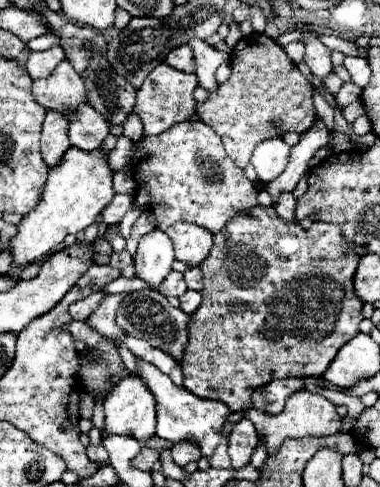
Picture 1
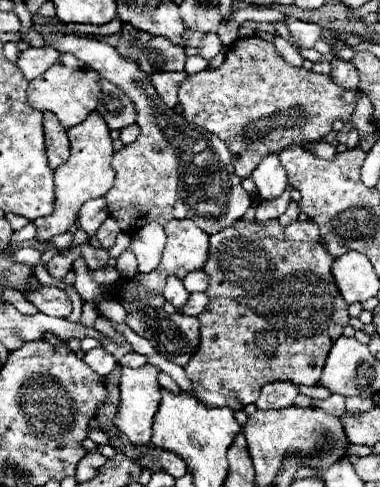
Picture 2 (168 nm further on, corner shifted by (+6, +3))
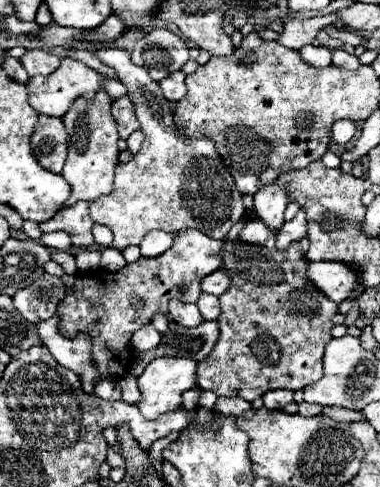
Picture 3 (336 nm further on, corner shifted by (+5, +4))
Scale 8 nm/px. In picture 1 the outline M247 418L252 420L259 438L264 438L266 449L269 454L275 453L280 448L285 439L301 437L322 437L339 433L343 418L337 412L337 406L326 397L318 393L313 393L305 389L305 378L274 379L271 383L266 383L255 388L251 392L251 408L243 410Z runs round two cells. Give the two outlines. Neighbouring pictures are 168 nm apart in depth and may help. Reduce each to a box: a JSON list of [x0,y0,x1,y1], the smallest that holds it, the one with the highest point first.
[[251,378,305,415],[243,389,343,454]]

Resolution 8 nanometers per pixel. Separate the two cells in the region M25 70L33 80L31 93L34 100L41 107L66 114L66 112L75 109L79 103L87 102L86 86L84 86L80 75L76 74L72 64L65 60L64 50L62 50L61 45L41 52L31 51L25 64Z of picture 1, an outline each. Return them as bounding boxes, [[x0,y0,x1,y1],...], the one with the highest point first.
[[25,45,65,80],[31,60,87,114]]

